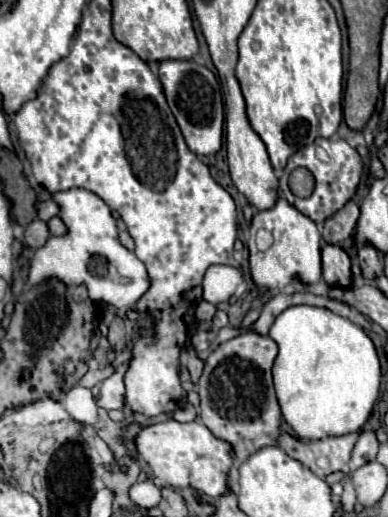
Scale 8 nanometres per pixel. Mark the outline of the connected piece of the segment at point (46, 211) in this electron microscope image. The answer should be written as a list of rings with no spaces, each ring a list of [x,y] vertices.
[[[43,200],[43,202],[37,204],[37,218],[39,220],[47,222],[49,218],[53,218],[57,214],[59,214],[59,208],[57,208],[57,204],[53,200]]]

